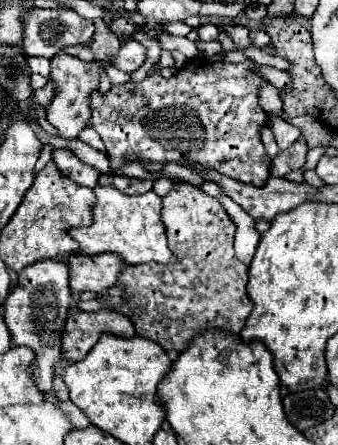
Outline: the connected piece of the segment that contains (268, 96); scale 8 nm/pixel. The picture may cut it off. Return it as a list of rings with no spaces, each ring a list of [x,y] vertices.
[[[268,82],[259,91],[259,104],[267,114],[277,114],[283,106],[278,91]]]

